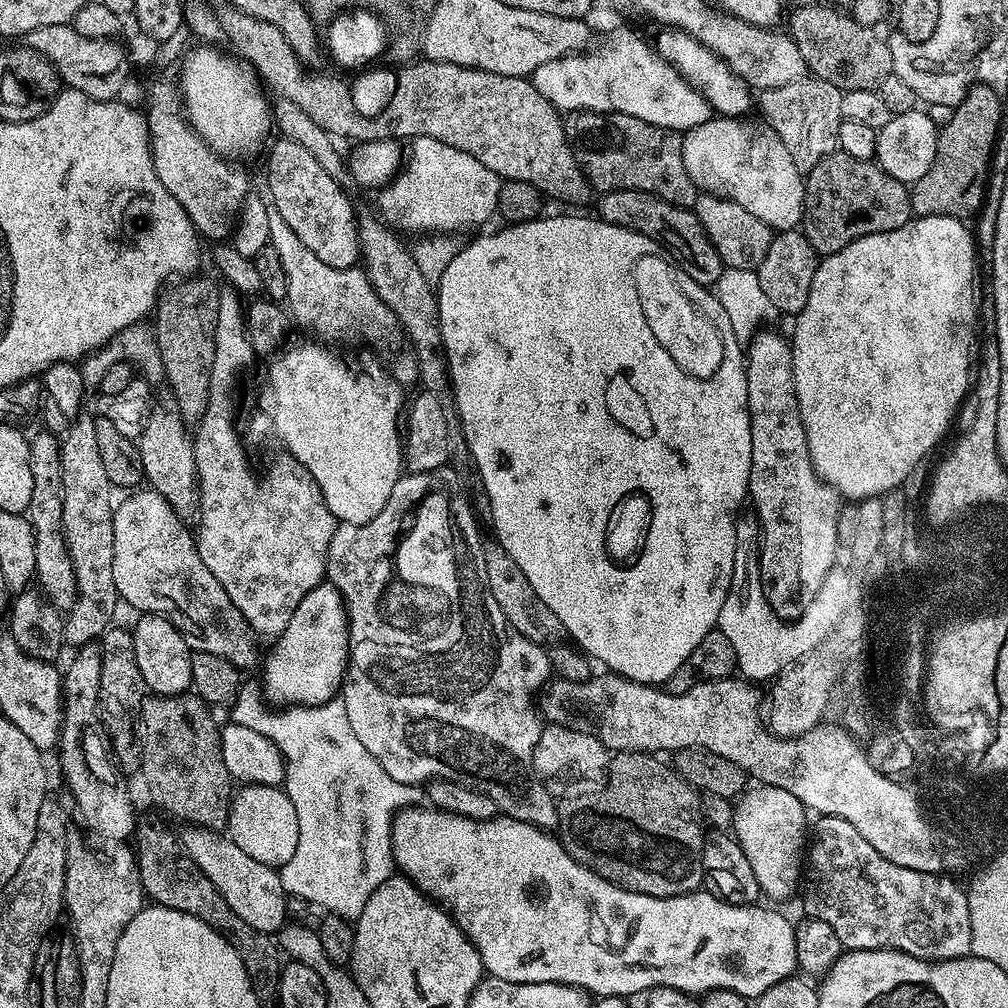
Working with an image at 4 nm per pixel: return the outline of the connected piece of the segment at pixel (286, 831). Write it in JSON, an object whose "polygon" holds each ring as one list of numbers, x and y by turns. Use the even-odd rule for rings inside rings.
{"polygon":[[260,784,241,787,233,795,226,830,236,846,263,865,284,867,297,850,297,814,287,794,279,787]]}

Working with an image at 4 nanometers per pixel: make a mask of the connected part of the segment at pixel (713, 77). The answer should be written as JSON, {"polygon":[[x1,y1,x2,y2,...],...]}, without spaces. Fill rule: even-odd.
{"polygon":[[664,28,657,32,660,32,656,36,656,41,654,40,657,54,670,66,674,66,677,74,686,80,691,88,698,90,706,98,713,113,731,118,744,118,751,108,753,111,753,89,749,88,745,80,738,78,738,74,734,74,730,66,726,66,721,56,676,28]]}

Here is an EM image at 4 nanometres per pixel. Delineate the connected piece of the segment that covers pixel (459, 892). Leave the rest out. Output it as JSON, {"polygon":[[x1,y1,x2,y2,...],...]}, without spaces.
{"polygon":[[431,806,404,808,396,813,392,822,392,858,395,867,403,875,417,884,437,904,448,909,452,919,468,935,470,942,478,950,484,963,485,973,498,980,519,984,537,984,538,982,569,984,575,988,583,988,585,992,596,998,602,996,631,998,639,992,644,994,653,988,682,990,697,998,714,990,730,990,749,998,755,998,766,990,770,990,770,986,782,982,797,971,796,930,793,921,788,921,782,913,771,912,770,909,760,908,761,906,756,904,731,904,714,898,709,892,703,890,687,892,681,896,651,896,631,892,616,884,611,884,597,872,584,868,549,831,536,828,521,820,511,820,503,814,497,814,490,820,475,820,458,814,441,812,439,808]]}

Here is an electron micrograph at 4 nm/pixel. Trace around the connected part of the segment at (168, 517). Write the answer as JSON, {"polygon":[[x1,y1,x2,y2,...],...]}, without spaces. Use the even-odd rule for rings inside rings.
{"polygon":[[151,490,133,491,124,501,115,505,112,514,112,529,114,530,114,586,116,587,117,597,121,601,124,600,132,608,137,608,137,613,151,614,153,616,164,616,174,625,184,636,184,641,193,652,205,652,206,654,218,654,218,658,226,658,226,662,230,662,236,668,247,670,247,668,257,667,258,656,256,660,256,643,258,637,256,631,246,622,246,618,242,618,242,610,238,610,238,606,234,606,234,602,230,602,230,594,226,594,226,590,222,590,222,582,218,582,218,578,214,578,214,574,210,574,210,566,206,566,206,562,202,562,200,552,196,549,196,542,191,531,184,529,185,521,177,516,175,510,166,502,166,498,162,498,158,493]]}

